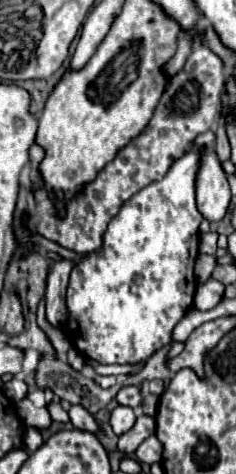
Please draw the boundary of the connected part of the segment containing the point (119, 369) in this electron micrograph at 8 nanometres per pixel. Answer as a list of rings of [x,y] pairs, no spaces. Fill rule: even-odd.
[[[84,359],[84,363],[86,363],[88,367],[92,367],[94,373],[98,373],[98,375],[122,375],[122,373],[128,375],[128,373],[132,373],[132,371],[140,371],[140,367],[144,367],[146,361],[136,363],[136,365],[102,365],[102,363],[94,361],[94,359]]]

